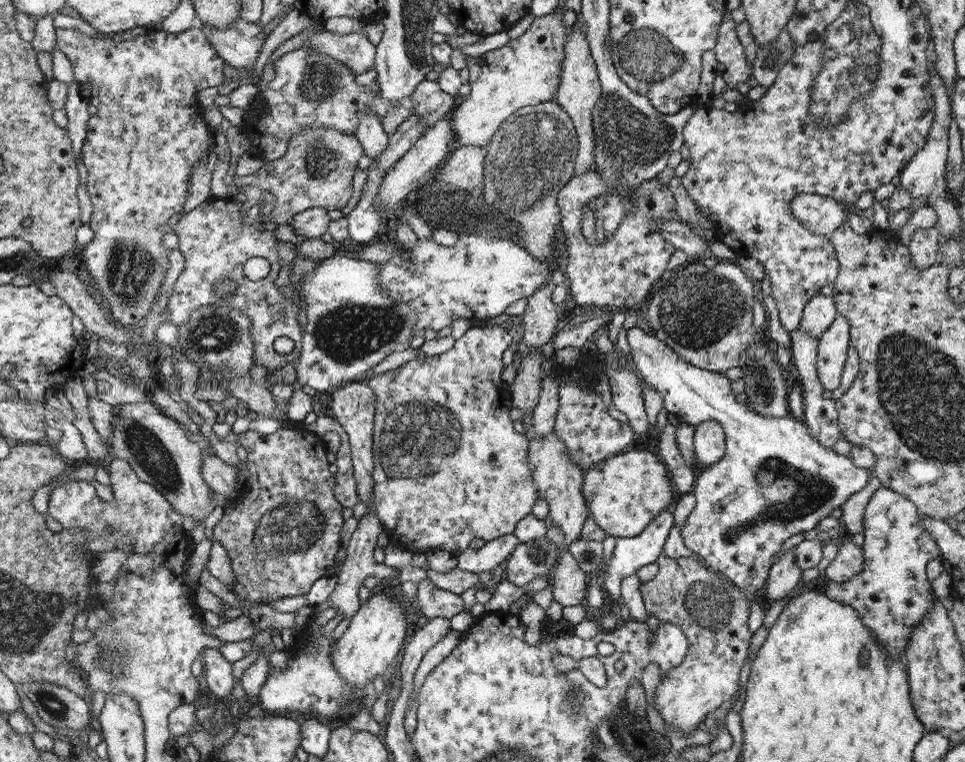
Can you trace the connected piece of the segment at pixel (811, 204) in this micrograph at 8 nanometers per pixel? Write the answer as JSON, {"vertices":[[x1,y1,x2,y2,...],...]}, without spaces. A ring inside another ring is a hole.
{"vertices":[[812,193,795,196,791,202,791,211,816,235,827,238,848,220,842,201]]}

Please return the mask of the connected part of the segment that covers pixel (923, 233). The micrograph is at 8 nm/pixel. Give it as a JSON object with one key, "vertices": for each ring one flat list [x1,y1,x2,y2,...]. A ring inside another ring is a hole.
{"vertices":[[936,228,916,230,908,246,915,269,924,270,938,264,941,237]]}

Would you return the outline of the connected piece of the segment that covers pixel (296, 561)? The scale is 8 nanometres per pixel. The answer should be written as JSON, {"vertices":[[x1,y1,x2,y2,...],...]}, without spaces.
{"vertices":[[282,428,273,434,244,432,238,435,238,446,248,452,247,467,250,470,248,489,230,506,214,528,214,538,228,550,235,566,236,579,232,591,238,597,270,604,278,598,306,595,318,578,336,564,336,552,340,548,340,530,344,524,340,502,334,504,334,476,330,474,326,446,318,442,316,435,298,428]]}

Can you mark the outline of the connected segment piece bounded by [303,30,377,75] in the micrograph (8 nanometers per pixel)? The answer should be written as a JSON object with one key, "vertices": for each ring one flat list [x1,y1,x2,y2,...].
{"vertices":[[323,30,311,35,303,47,315,55,334,57,349,66,356,75,375,68,377,48,370,43,368,37,362,36,362,32,342,35]]}

